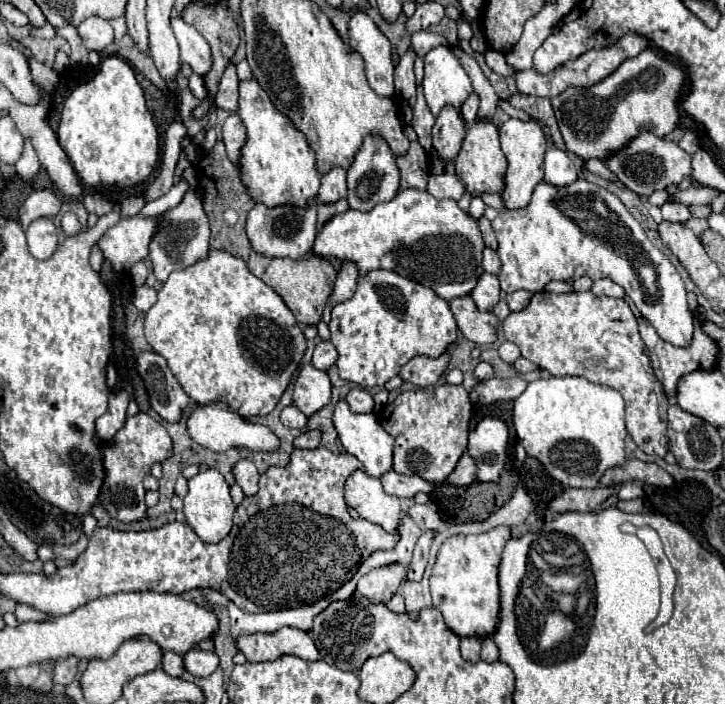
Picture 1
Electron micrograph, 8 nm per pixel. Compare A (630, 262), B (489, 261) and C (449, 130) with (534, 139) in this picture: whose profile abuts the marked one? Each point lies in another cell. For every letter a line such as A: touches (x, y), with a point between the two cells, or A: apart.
A: touches (530, 198)
B: apart
C: apart

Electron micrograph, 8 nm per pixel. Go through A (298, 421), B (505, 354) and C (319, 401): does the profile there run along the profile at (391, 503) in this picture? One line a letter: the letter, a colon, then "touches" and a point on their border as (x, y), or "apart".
A: apart
B: apart
C: apart

